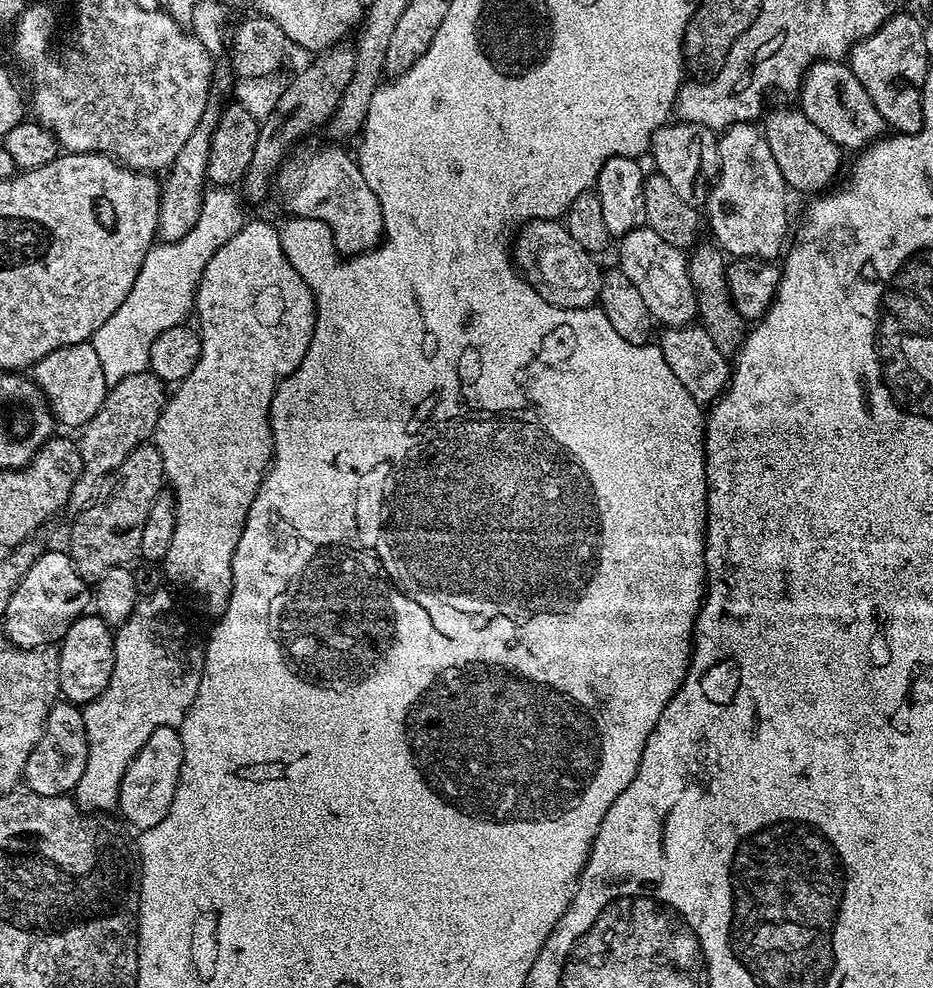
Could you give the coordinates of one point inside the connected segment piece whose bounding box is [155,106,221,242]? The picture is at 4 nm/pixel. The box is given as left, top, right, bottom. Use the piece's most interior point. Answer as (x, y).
(181, 193)

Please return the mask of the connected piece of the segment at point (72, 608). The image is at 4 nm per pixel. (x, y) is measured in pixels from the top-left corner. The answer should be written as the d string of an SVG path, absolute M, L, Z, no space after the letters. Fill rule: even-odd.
M43 551L11 595L4 617L11 640L9 643L23 650L59 643L66 630L87 611L86 606L91 603L90 586L83 579L85 577L69 553Z

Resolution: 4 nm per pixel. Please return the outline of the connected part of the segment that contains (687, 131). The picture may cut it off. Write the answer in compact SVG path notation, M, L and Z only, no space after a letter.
M668 122L652 133L650 156L654 158L655 171L667 178L670 186L691 203L695 199L698 184L704 183L706 178L715 177L720 167L719 139L713 129L700 123Z

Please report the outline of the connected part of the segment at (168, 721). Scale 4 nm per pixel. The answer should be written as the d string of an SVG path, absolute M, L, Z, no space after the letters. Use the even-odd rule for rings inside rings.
M152 592L141 595L137 600L130 618L115 629L116 657L114 658L114 674L110 674L110 682L98 698L83 705L86 722L86 770L82 770L82 778L78 778L74 789L74 799L89 814L108 814L120 803L120 787L122 774L126 774L126 766L146 746L146 738L159 728L179 729L186 718L190 706L194 702L194 694L198 694L198 682L204 669L204 649L188 637L188 624L175 612L176 600L168 592Z

